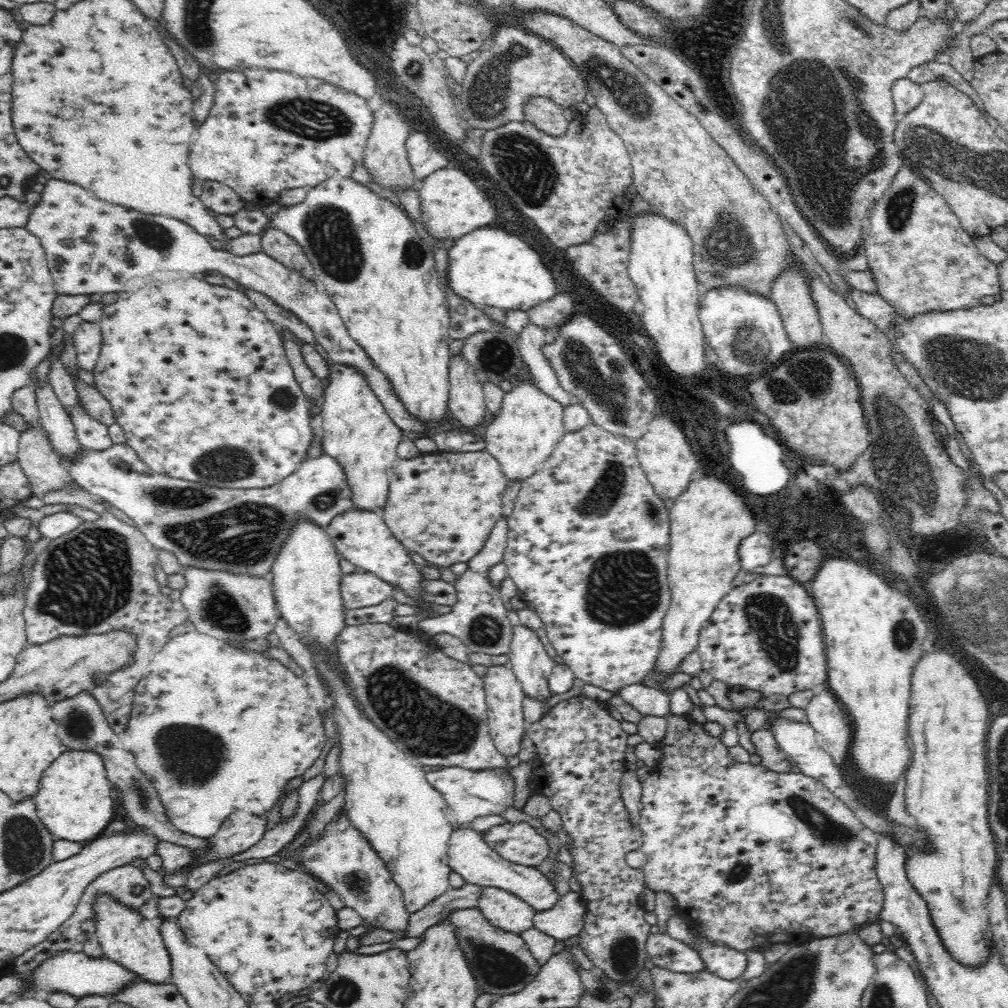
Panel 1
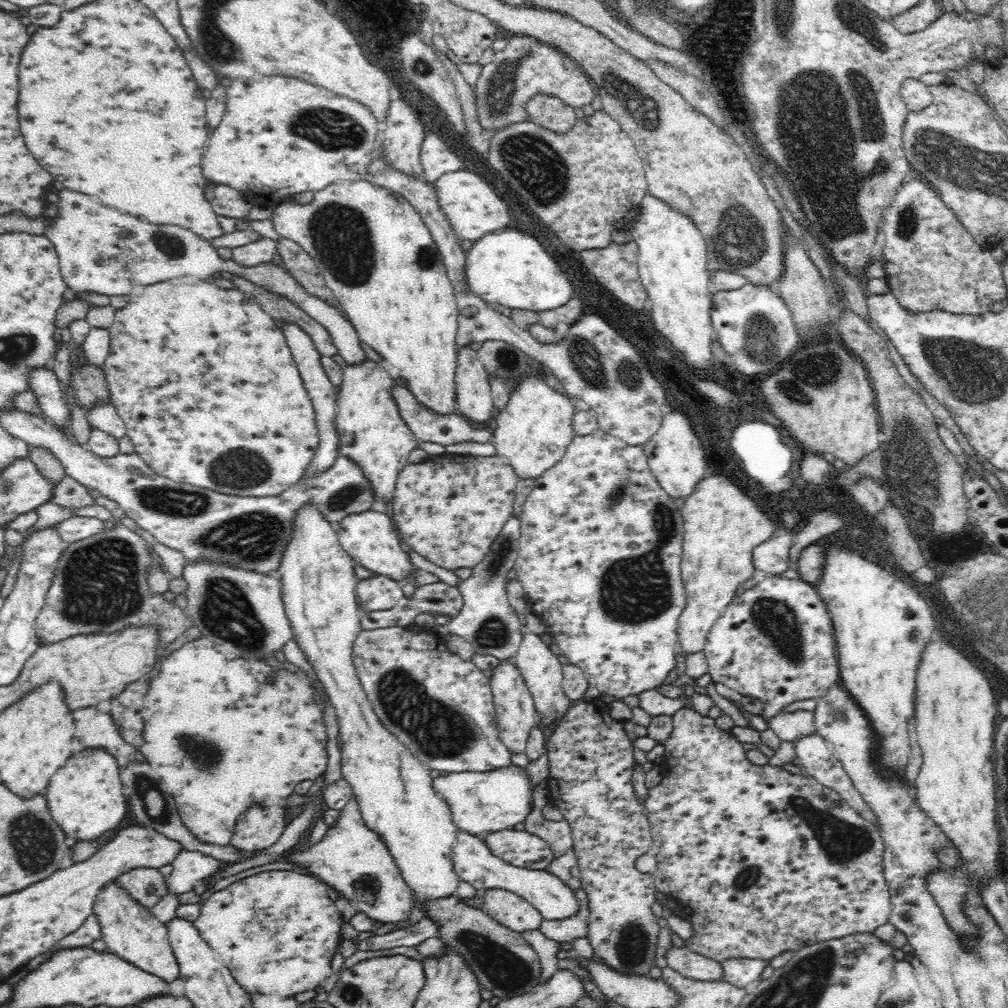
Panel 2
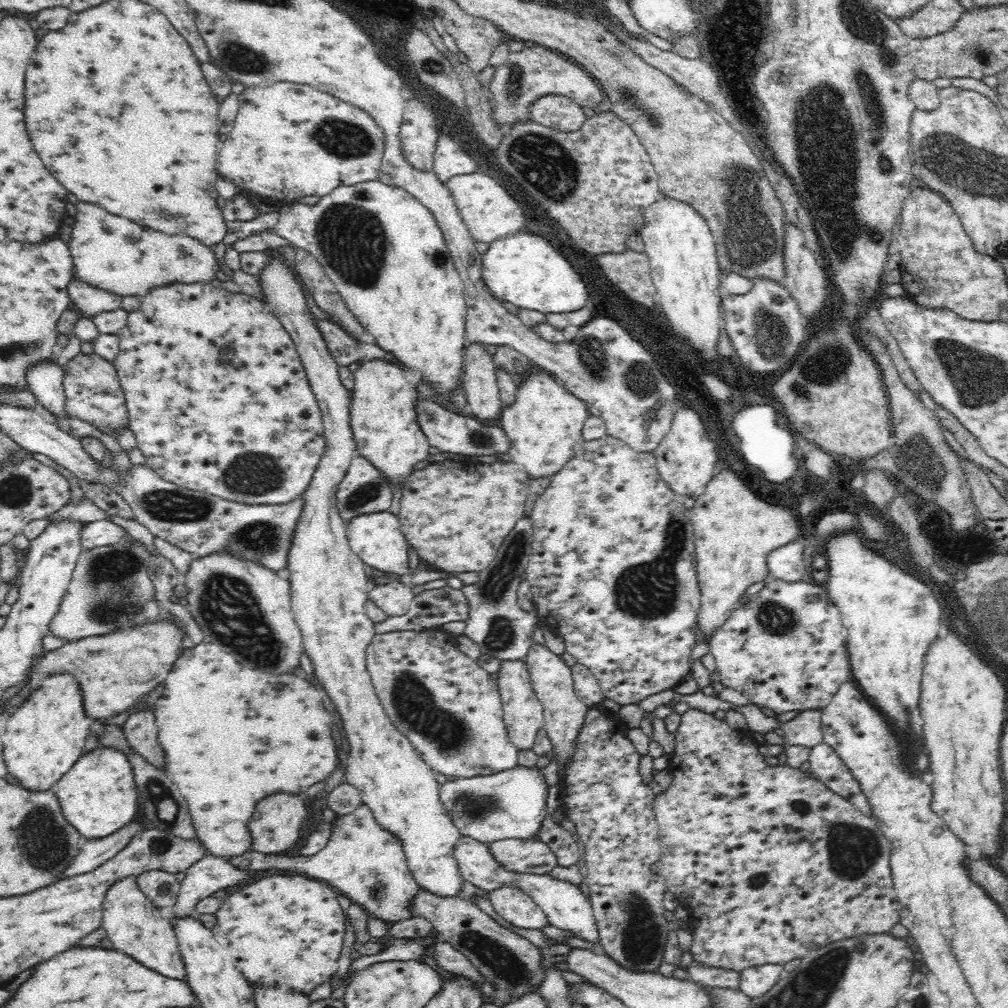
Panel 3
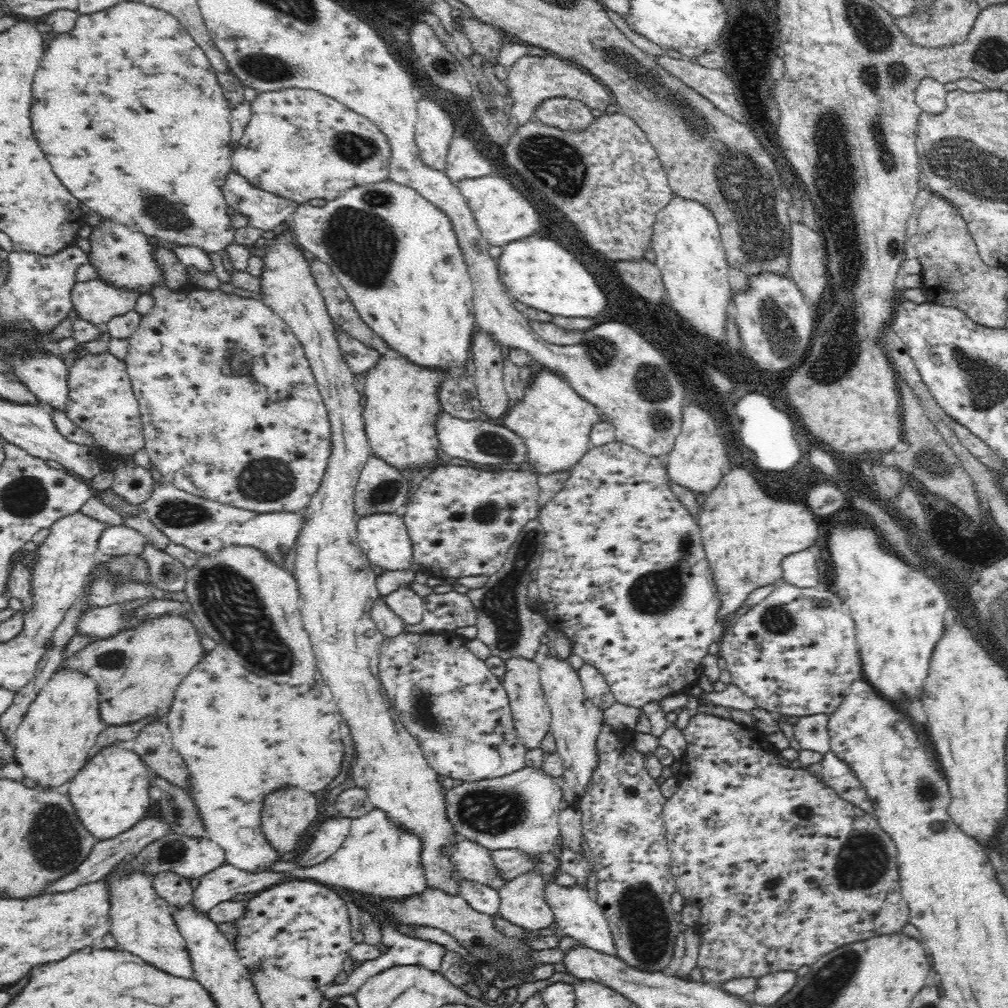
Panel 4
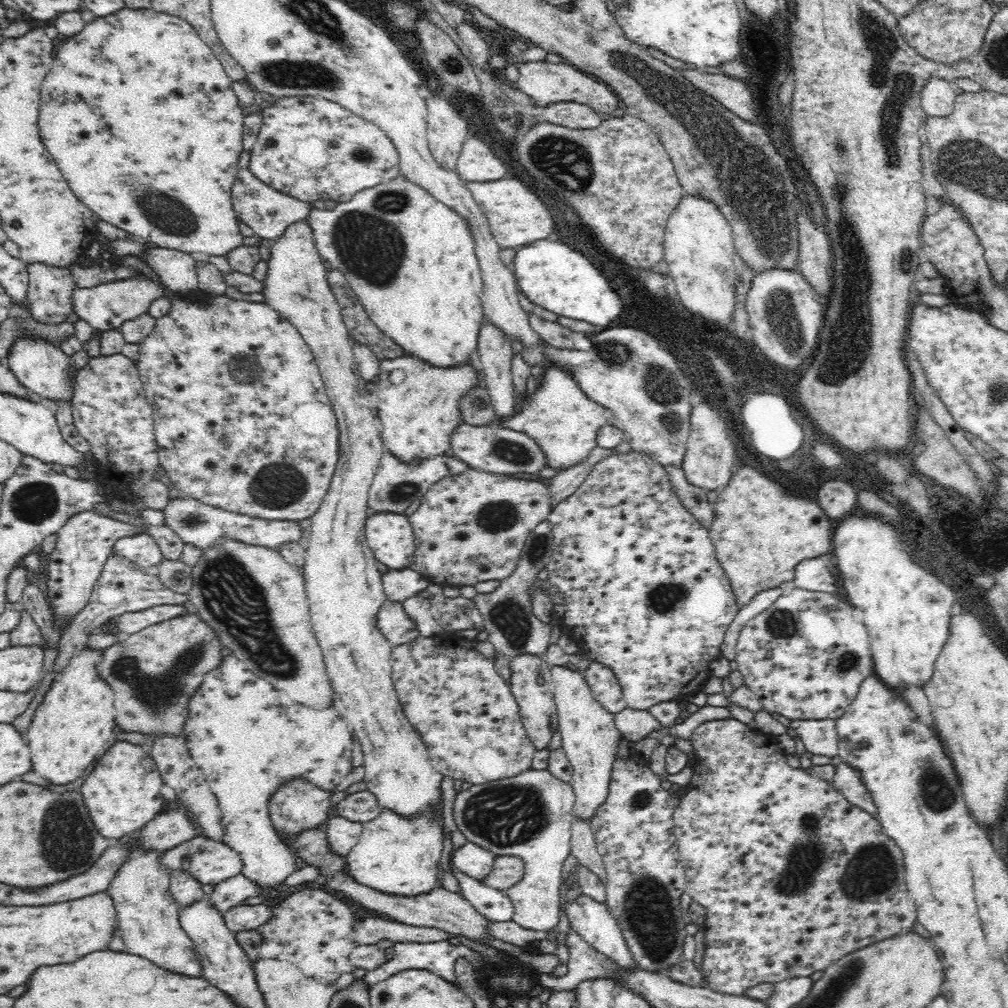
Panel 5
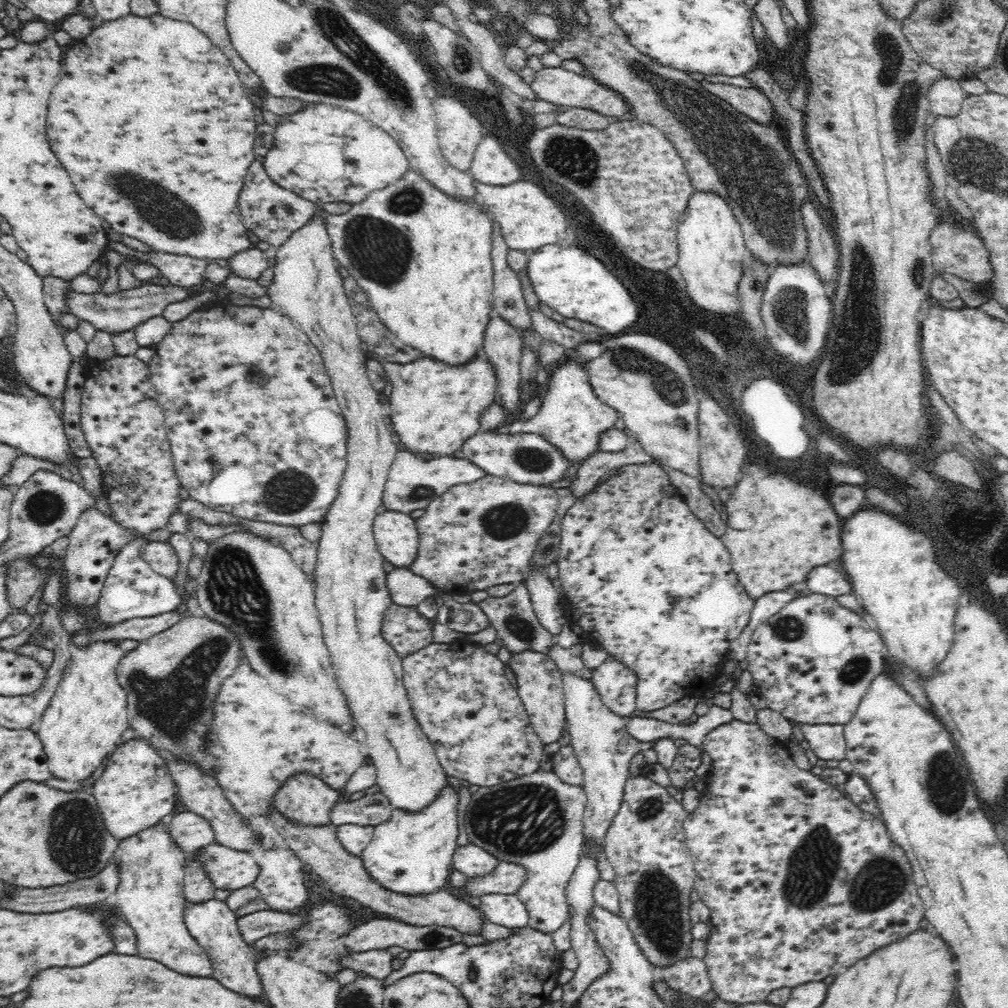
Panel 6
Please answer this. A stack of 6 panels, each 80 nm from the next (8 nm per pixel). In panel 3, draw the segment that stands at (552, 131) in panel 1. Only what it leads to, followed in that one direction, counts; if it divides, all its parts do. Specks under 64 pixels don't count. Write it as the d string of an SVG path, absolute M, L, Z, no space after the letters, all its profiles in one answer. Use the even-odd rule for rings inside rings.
M560 95L541 96L528 109L532 122L563 132L577 131L587 119L582 106Z

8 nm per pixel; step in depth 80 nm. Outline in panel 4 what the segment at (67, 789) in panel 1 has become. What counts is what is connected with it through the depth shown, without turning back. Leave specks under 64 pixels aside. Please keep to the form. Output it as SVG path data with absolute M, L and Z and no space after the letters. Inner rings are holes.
M112 744L102 748L98 756L95 755L73 775L68 794L79 819L101 841L129 831L148 818L150 807L155 805L149 794L151 778L150 768L137 752Z

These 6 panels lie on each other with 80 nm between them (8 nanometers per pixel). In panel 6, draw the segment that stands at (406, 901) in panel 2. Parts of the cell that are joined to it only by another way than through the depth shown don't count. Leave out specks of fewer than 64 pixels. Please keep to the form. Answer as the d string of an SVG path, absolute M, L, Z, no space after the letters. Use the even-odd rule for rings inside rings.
M448 785L426 808L418 812L396 809L384 824L373 826L372 840L362 851L361 861L369 878L400 895L423 895L449 889L454 853L467 843L461 830L458 804L458 790Z

